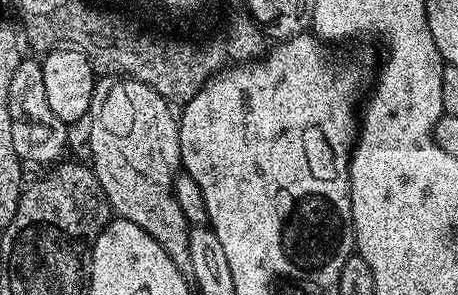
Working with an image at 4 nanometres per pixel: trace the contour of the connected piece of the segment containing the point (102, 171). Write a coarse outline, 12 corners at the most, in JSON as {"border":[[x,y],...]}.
{"border":[[97,77],[90,165],[116,218],[191,275],[180,128],[146,84]]}

